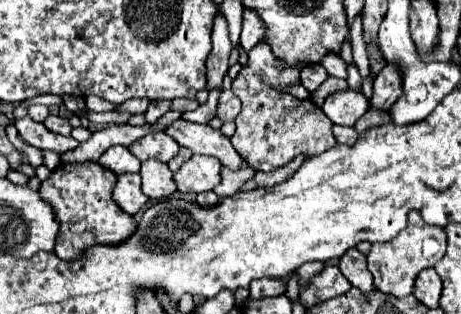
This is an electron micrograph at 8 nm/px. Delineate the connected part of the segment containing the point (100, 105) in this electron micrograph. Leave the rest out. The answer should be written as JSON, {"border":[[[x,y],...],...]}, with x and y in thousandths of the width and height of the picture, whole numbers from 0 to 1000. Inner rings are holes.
{"border":[[[191,306],[182,318],[187,318],[191,350],[204,350],[204,357],[230,357],[230,350],[252,350],[256,344],[252,331],[239,331],[239,325],[230,325],[230,318],[213,312],[213,306]]]}

